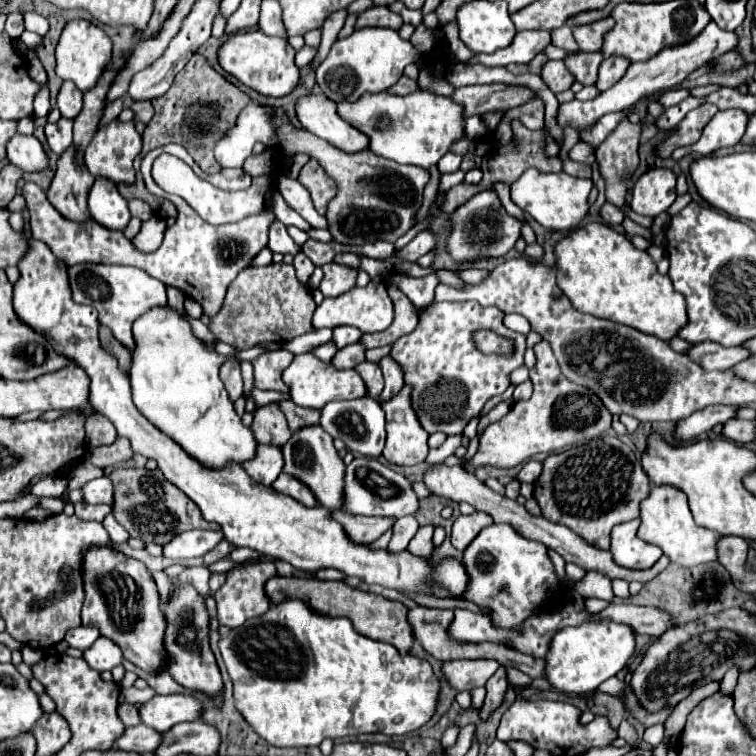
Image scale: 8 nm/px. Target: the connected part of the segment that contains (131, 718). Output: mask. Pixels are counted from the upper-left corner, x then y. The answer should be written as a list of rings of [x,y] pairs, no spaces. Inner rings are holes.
[[[121,704],[121,706],[117,708],[117,714],[119,714],[119,718],[121,718],[121,722],[123,722],[125,726],[133,726],[133,724],[139,724],[139,722],[141,722],[135,704]]]

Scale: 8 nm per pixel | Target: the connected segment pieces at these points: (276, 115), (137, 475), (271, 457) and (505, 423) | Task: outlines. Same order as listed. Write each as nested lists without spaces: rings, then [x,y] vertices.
[[[267,106],[271,112],[271,124],[281,144],[281,162],[293,158],[295,154],[303,152],[317,160],[329,178],[335,180],[337,194],[329,200],[325,218],[329,222],[329,232],[335,242],[349,244],[349,246],[363,246],[371,240],[389,240],[395,242],[403,234],[407,234],[415,226],[417,210],[423,204],[423,188],[429,180],[429,172],[419,166],[397,164],[387,158],[379,158],[371,154],[371,150],[347,154],[337,150],[335,146],[327,144],[325,140],[317,138],[315,134],[307,132],[305,128],[295,126],[283,108]]]
[[[115,468],[109,474],[109,480],[113,482],[113,516],[131,534],[131,538],[163,546],[183,530],[219,528],[215,526],[215,522],[207,522],[201,516],[201,510],[191,502],[191,498],[183,498],[183,492],[177,486],[171,486],[171,482],[163,478],[159,468]]]
[[[259,444],[257,456],[251,462],[243,464],[243,468],[247,474],[251,474],[251,478],[255,478],[255,482],[271,486],[283,472],[283,450],[279,446]]]
[[[541,340],[535,344],[537,366],[531,370],[533,396],[525,402],[515,402],[511,410],[495,424],[489,424],[481,436],[479,450],[467,460],[473,468],[495,466],[495,468],[515,468],[533,454],[539,452],[561,452],[571,446],[587,444],[611,428],[611,412],[605,408],[591,390],[581,384],[569,382],[555,362],[549,342]]]

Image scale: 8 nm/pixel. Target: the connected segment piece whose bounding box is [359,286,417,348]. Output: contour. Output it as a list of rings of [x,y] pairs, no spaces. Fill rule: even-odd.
[[[389,286],[389,294],[393,298],[395,304],[395,318],[391,322],[391,326],[385,332],[375,332],[375,334],[365,334],[361,336],[361,344],[365,348],[375,348],[375,346],[387,346],[391,342],[395,342],[399,336],[409,334],[411,330],[415,330],[417,326],[417,316],[413,314],[413,304],[411,300],[395,286]]]

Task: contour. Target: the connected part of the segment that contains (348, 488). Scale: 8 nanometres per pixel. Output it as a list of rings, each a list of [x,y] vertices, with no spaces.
[[[359,456],[353,458],[345,468],[345,488],[343,488],[343,512],[349,514],[365,514],[365,516],[407,516],[413,514],[419,506],[415,492],[411,490],[411,482],[379,462],[377,458]]]

